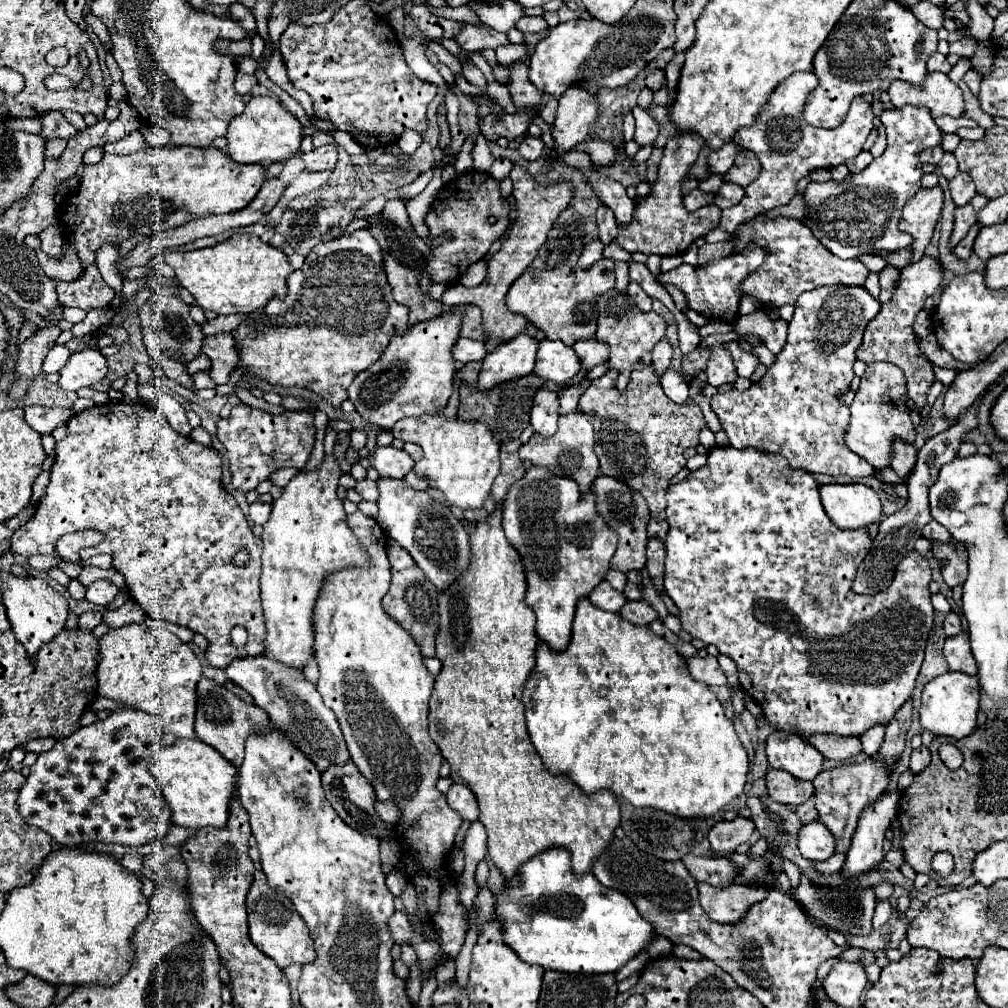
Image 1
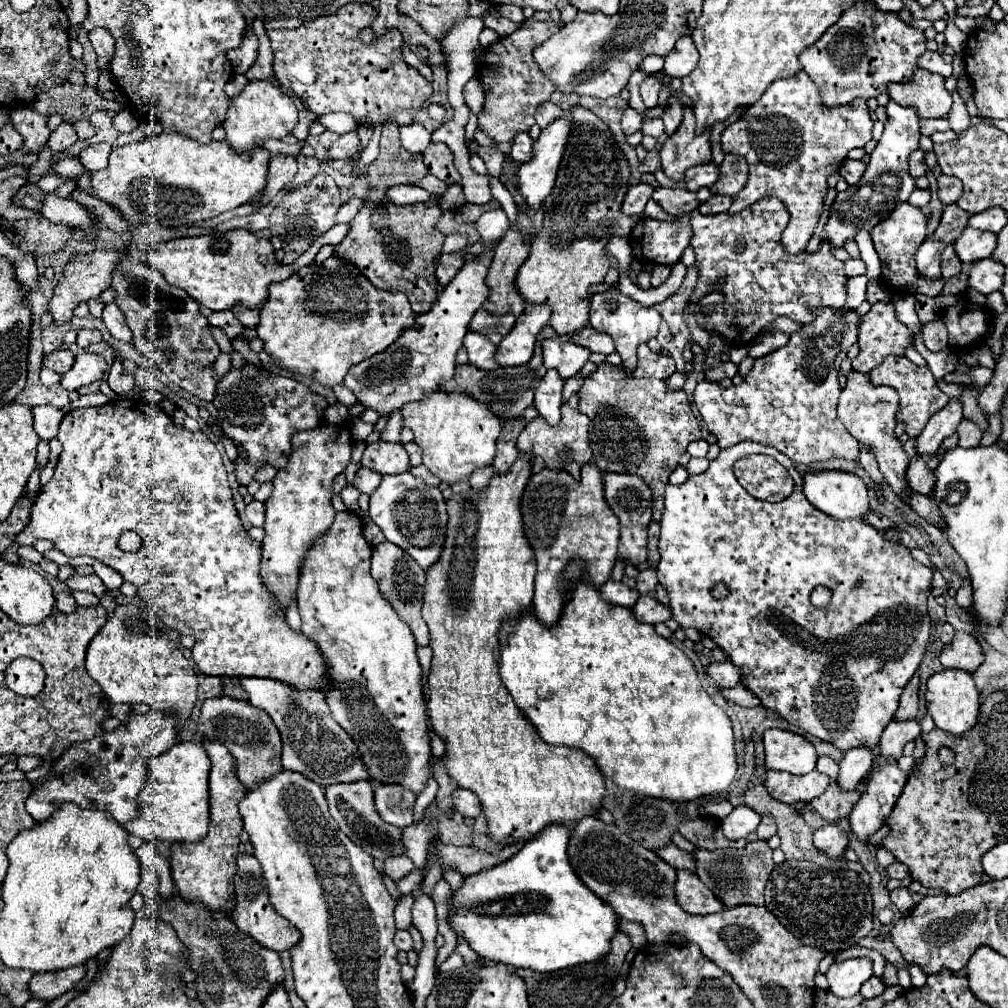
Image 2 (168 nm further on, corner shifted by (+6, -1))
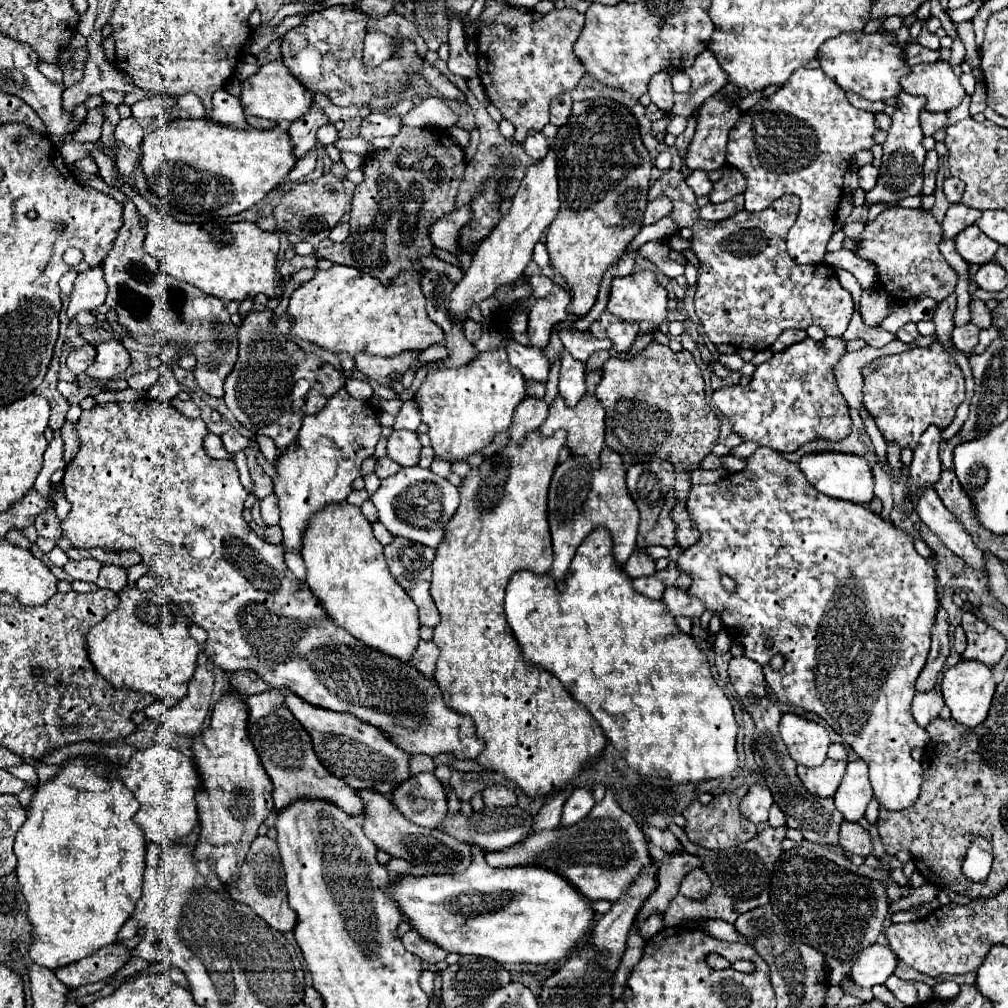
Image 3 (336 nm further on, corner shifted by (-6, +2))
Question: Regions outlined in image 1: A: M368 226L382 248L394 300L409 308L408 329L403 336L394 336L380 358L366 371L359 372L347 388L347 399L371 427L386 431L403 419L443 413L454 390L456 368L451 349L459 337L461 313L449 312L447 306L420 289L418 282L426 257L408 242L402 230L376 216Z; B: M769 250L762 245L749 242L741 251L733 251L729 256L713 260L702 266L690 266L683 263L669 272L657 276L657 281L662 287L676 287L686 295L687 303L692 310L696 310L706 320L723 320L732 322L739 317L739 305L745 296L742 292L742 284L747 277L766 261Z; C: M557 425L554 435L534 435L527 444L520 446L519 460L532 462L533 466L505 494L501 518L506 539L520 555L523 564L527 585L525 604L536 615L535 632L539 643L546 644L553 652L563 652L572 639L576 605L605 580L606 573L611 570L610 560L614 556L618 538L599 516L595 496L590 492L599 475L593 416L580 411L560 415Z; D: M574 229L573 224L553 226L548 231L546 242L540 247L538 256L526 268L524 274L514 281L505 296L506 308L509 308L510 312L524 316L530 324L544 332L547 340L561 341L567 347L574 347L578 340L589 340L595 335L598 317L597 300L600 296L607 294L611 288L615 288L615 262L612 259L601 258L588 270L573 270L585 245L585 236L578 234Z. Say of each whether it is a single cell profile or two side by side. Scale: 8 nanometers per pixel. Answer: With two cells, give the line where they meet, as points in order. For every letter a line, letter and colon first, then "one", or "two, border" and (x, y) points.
A: two, border (447, 309), (436, 318), (419, 321), (408, 329)
B: one
C: two, border (533, 466), (545, 467), (557, 476), (571, 478), (577, 484), (582, 494), (589, 493)
D: one

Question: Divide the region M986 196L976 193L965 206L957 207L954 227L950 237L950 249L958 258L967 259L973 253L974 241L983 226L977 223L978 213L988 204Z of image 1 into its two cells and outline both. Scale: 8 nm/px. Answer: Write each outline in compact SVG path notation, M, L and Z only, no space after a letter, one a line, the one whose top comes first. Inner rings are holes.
M976 193L973 200L965 206L957 207L954 214L954 227L950 237L950 249L955 248L956 244L966 236L968 229L977 223L978 213L988 204L986 196Z
M974 223L974 225L968 229L966 236L956 244L955 248L953 248L953 252L958 256L958 258L967 259L972 255L974 241L976 240L977 234L981 228L983 228L981 224Z

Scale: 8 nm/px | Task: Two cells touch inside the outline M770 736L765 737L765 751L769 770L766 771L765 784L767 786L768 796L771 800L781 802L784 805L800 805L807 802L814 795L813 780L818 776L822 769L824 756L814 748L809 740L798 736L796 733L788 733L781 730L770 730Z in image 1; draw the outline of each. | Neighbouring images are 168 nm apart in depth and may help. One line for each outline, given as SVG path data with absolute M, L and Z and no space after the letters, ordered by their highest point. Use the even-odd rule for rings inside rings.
M770 730L770 736L765 737L765 751L769 767L783 770L795 776L798 780L813 781L822 769L824 756L814 748L809 740L798 736L796 733L788 733L781 730Z
M769 767L765 775L768 796L784 805L800 805L814 795L813 781L798 780L789 772Z

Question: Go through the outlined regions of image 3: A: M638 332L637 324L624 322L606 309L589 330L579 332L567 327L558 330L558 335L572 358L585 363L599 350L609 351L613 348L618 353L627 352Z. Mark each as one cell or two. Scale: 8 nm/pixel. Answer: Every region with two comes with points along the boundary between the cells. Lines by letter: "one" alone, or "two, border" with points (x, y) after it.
A: two, border (589, 330), (595, 337), (607, 338), (611, 342), (612, 347)

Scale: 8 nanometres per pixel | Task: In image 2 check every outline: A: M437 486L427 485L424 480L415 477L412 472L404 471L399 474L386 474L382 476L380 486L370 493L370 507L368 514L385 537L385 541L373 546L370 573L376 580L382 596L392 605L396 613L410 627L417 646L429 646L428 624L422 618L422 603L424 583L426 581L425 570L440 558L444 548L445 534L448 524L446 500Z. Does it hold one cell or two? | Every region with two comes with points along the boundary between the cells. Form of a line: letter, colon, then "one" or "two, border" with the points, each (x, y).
A: two, border (385, 540), (387, 539), (400, 546), (424, 570)

